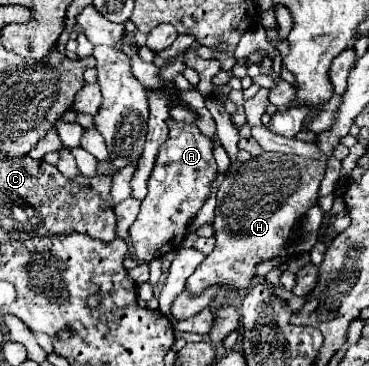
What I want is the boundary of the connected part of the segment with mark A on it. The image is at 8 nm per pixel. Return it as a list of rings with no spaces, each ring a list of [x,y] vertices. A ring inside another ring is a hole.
[[[170,120],[168,140],[160,146],[152,174],[148,178],[148,194],[142,200],[138,218],[128,230],[134,254],[142,262],[164,256],[180,246],[186,236],[186,226],[202,208],[210,194],[210,184],[216,178],[216,162],[212,156],[212,140],[206,138],[196,124]]]

